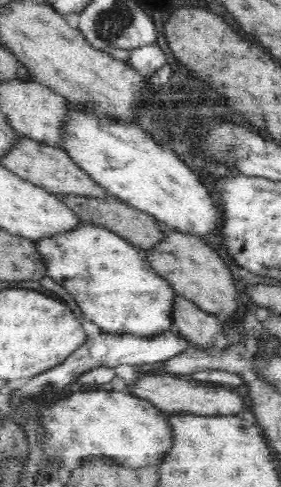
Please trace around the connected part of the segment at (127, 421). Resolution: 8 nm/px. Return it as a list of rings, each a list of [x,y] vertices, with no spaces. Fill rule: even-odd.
[[[105,388],[91,391],[78,391],[63,398],[57,396],[55,402],[42,407],[37,414],[45,431],[43,433],[43,451],[55,466],[74,470],[80,466],[84,456],[104,455],[118,464],[126,464],[130,468],[142,468],[148,464],[158,464],[173,445],[171,426],[167,414],[161,412],[147,400],[142,400],[131,393],[122,391],[106,391]]]

